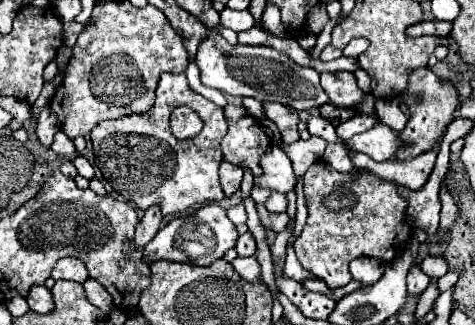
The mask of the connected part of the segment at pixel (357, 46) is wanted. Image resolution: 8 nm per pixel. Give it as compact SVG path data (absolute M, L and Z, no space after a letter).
M354 38L348 42L348 46L344 48L344 56L352 56L352 58L358 58L360 54L364 54L368 48L368 42L366 38Z

